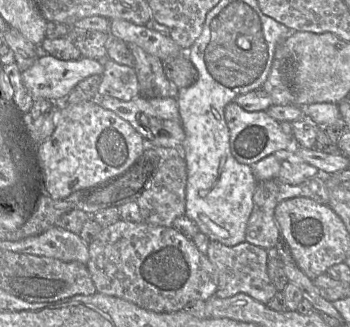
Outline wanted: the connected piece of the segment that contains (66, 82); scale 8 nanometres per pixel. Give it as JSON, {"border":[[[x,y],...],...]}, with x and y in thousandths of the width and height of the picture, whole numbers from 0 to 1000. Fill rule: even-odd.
{"border":[[[137,165],[63,217],[60,235],[94,303],[174,315],[229,248],[294,220],[294,187],[243,174],[189,187]]]}

